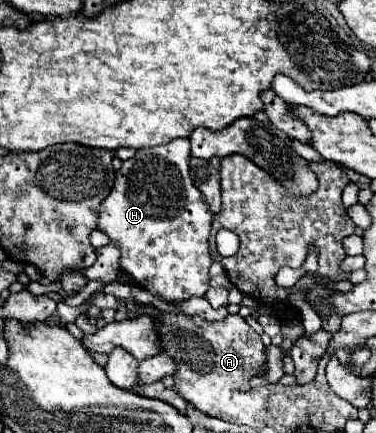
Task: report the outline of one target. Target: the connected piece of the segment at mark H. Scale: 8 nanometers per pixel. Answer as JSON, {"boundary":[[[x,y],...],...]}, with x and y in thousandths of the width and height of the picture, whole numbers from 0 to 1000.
{"boundary":[[[460,321],[455,330],[375,344],[359,363],[327,372],[301,441],[269,469],[263,483],[263,529],[290,543],[295,557],[322,570],[322,621],[354,640],[354,649],[407,681],[428,681],[444,695],[487,695],[513,681],[540,686],[556,667],[556,529],[566,492],[535,441],[513,427],[503,409],[503,321]]]}

